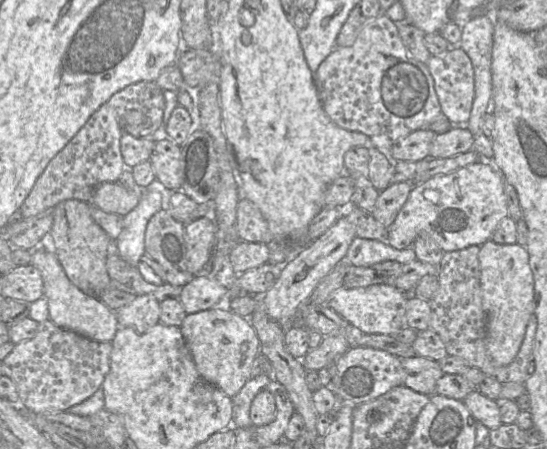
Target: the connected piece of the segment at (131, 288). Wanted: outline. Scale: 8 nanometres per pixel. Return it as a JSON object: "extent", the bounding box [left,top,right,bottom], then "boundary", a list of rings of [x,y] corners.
{"extent":[50,199,182,302],"boundary":[[[76,199],[65,200],[53,208],[53,224],[50,235],[55,253],[69,280],[83,293],[99,298],[104,290],[118,289],[134,296],[151,294],[159,302],[178,298],[182,286],[169,283],[156,285],[143,279],[136,266],[124,261],[117,250],[116,240],[93,220],[90,202]]]}

